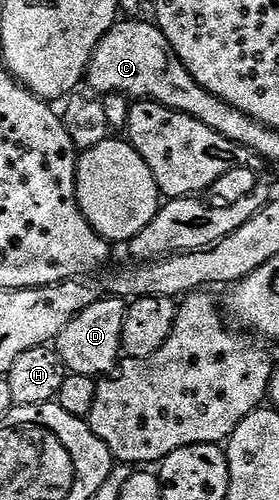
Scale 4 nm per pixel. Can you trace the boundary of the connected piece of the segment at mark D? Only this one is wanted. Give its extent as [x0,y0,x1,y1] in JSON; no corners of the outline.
[57,297,127,379]

